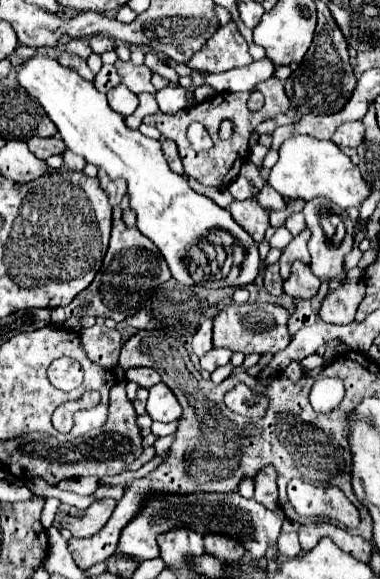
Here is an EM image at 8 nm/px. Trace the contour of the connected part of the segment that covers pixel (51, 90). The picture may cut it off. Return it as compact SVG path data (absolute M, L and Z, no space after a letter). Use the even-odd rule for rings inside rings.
M47 55L27 61L21 67L17 79L19 79L19 85L29 95L39 99L39 103L45 109L45 113L49 115L49 119L57 125L59 135L67 143L67 149L85 157L87 163L103 169L109 175L109 179L113 179L113 181L125 179L129 207L137 215L137 229L159 247L159 251L163 253L163 257L171 269L171 275L181 285L201 285L201 287L209 287L209 289L241 287L241 285L249 285L257 277L259 251L257 251L257 243L249 237L249 233L243 231L235 223L235 219L231 217L231 213L227 209L219 207L209 197L195 193L187 185L187 179L183 175L173 173L163 155L161 141L145 137L139 129L129 129L125 125L125 117L109 107L107 95L97 91L91 81L85 81L77 71L63 67L57 59L51 59ZM211 229L221 229L221 231L229 233L231 239L223 241L221 235L217 235L215 231L211 233Z

